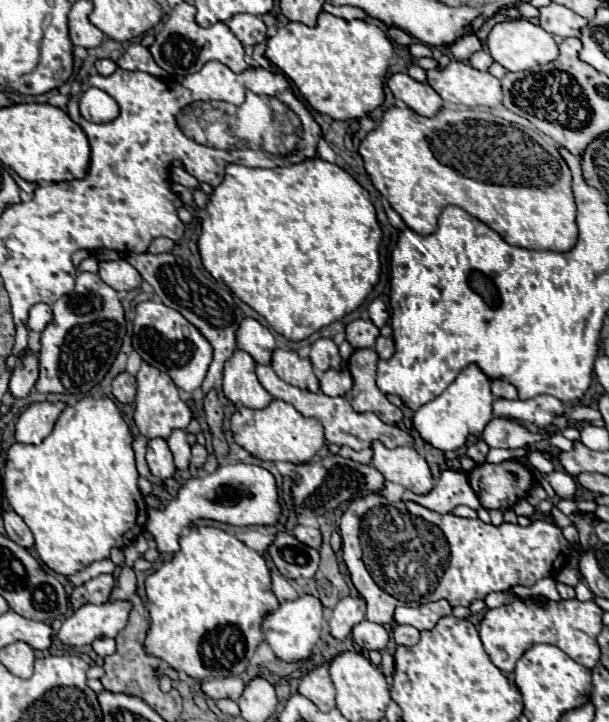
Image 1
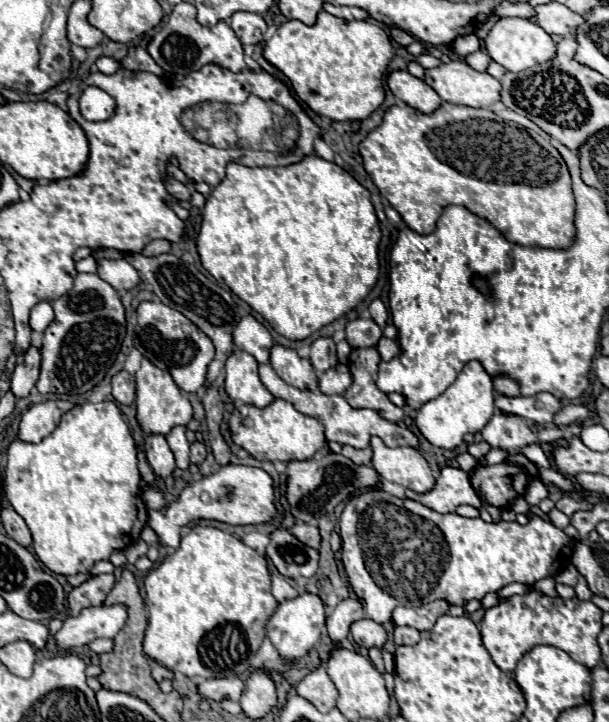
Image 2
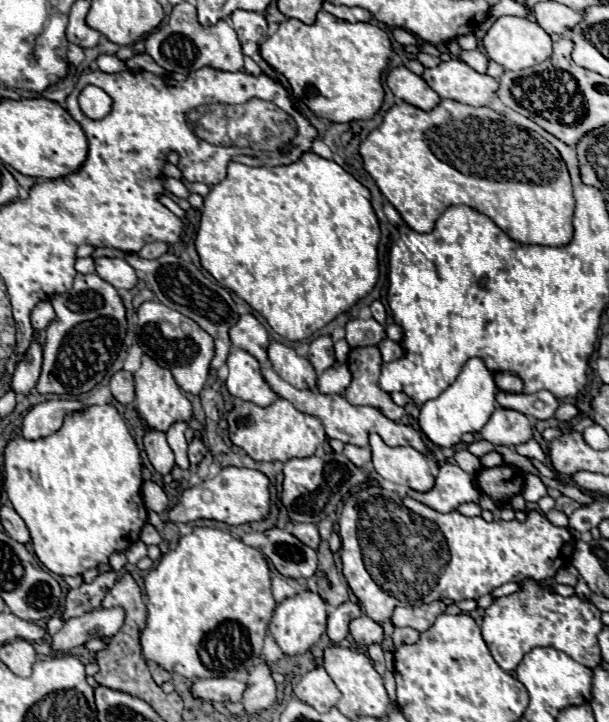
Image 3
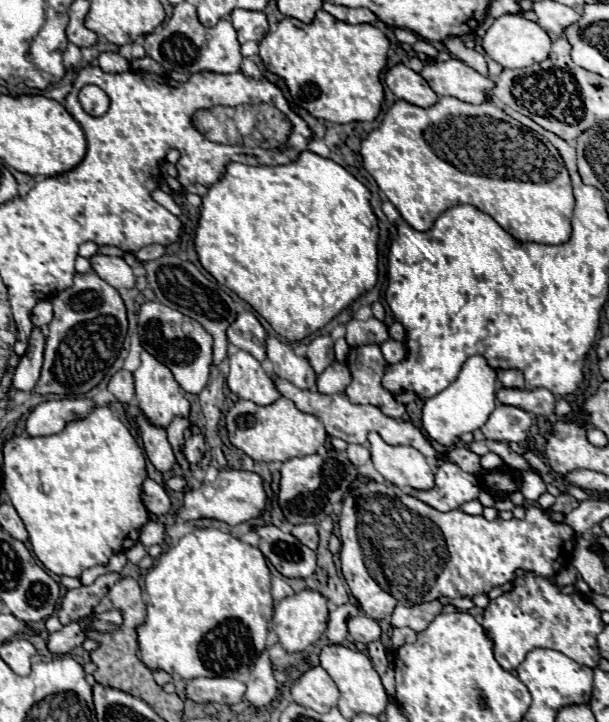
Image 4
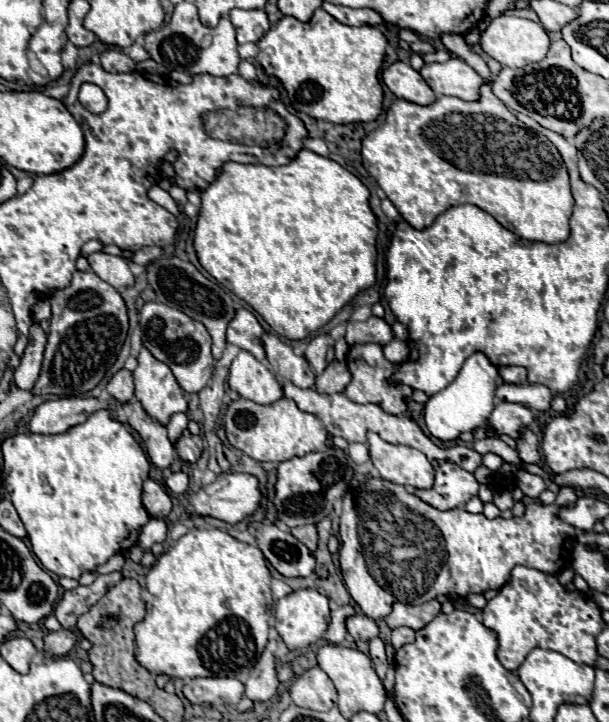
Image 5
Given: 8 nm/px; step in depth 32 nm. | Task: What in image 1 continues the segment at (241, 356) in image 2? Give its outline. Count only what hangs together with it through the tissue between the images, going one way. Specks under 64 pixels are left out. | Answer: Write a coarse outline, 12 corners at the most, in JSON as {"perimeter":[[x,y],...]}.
{"perimeter":[[236,350],[224,366],[224,394],[248,408],[272,396],[256,378],[256,362]]}

